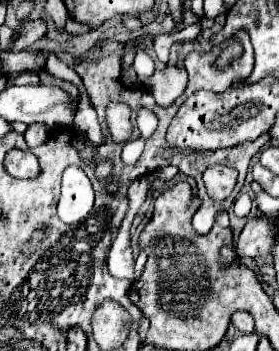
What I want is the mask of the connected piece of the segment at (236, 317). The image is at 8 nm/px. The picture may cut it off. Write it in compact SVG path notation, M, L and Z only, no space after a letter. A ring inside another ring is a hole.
M234 312L232 314L232 326L240 330L242 334L252 334L254 332L254 320L248 312Z

